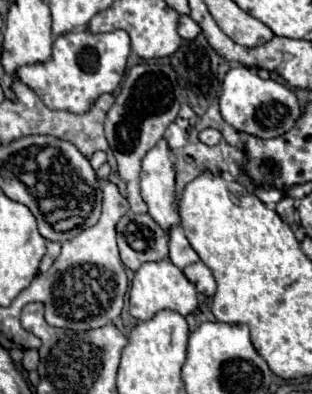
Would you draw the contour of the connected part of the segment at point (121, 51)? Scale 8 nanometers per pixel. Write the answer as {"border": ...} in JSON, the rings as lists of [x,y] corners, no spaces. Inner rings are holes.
{"border":[[[74,31],[56,37],[52,59],[48,63],[24,65],[16,77],[36,91],[48,109],[70,113],[86,113],[102,93],[112,93],[124,77],[130,53],[130,37],[124,31],[92,35],[90,31]]]}

